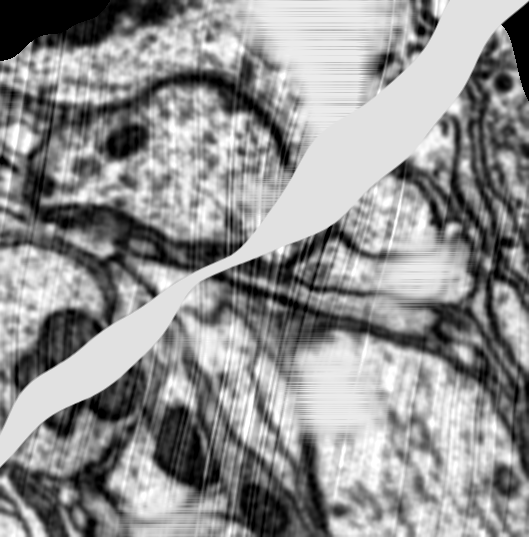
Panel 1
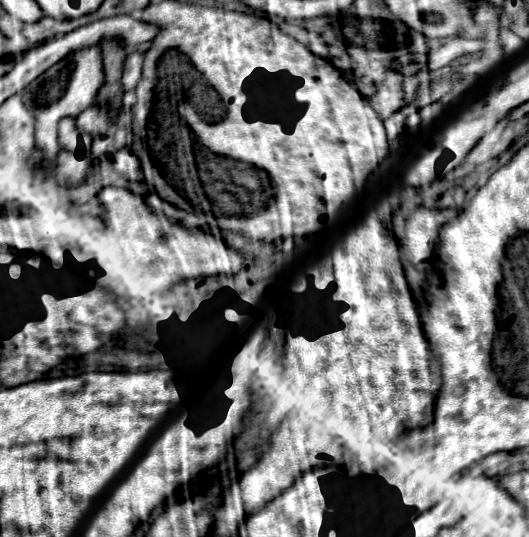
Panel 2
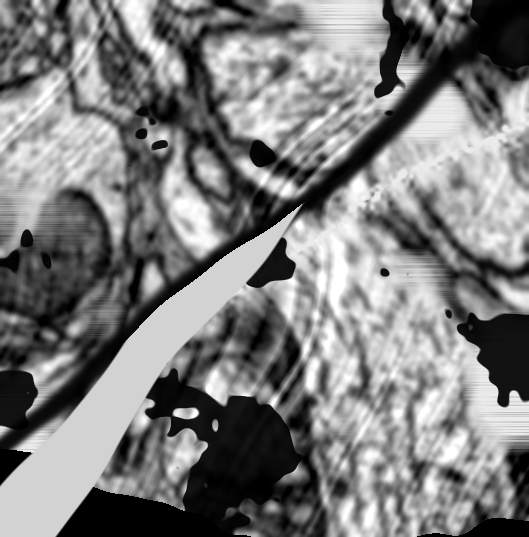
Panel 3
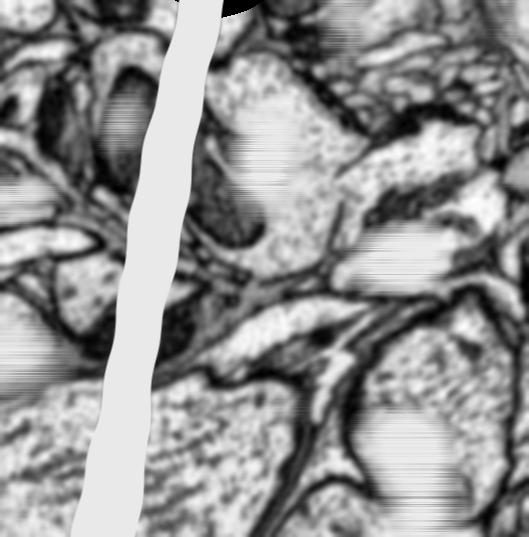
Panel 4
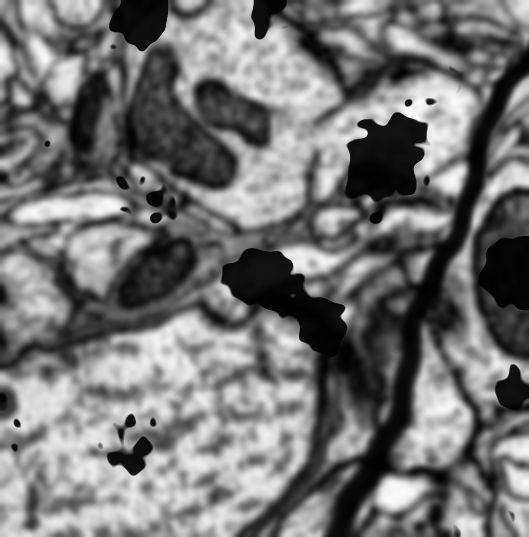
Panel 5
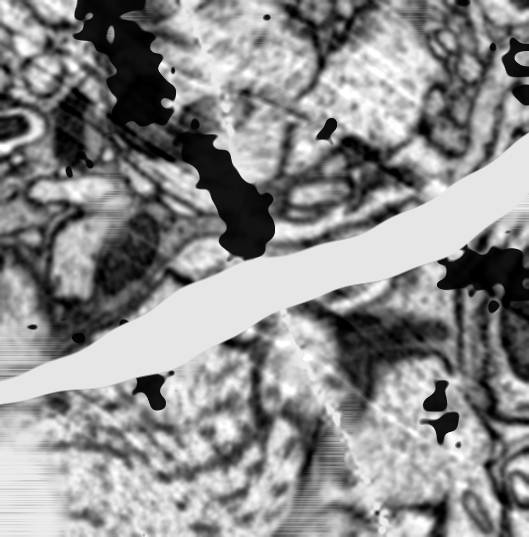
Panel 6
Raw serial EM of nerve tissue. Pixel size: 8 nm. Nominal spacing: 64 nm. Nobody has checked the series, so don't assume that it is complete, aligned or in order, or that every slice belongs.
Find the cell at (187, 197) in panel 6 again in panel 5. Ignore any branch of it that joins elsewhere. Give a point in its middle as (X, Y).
(246, 47)

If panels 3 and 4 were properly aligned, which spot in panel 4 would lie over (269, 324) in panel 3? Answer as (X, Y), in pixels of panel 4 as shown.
(97, 363)

